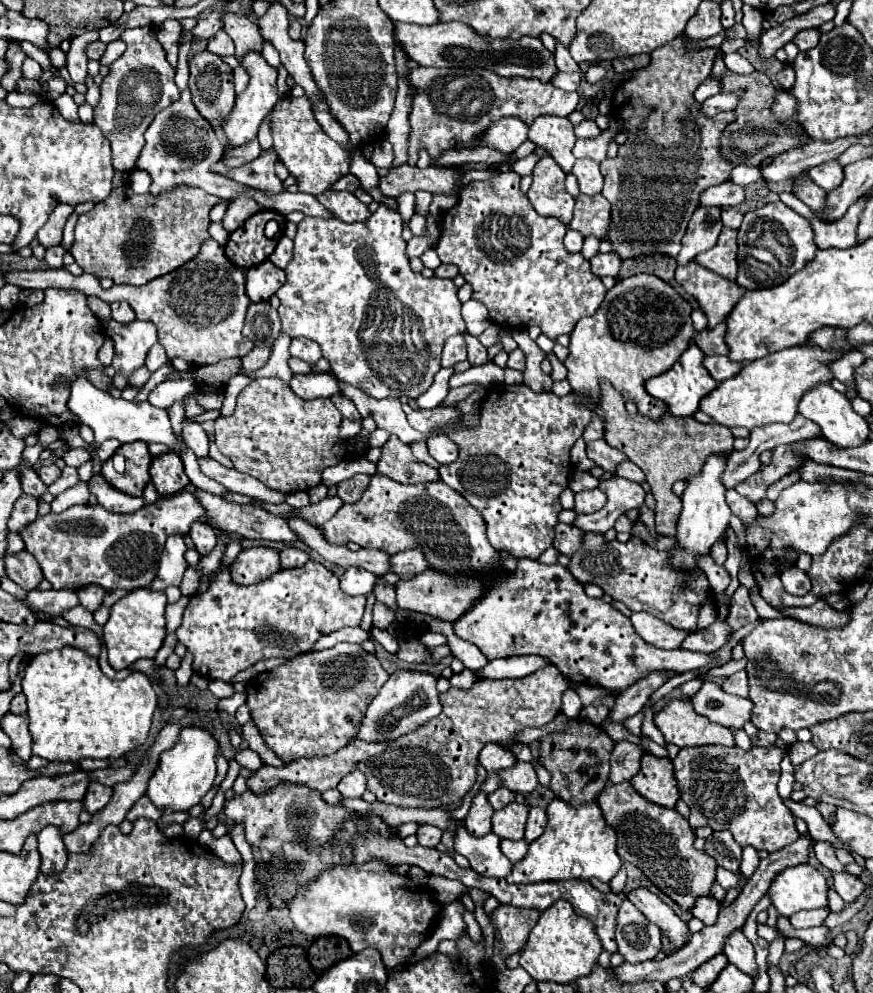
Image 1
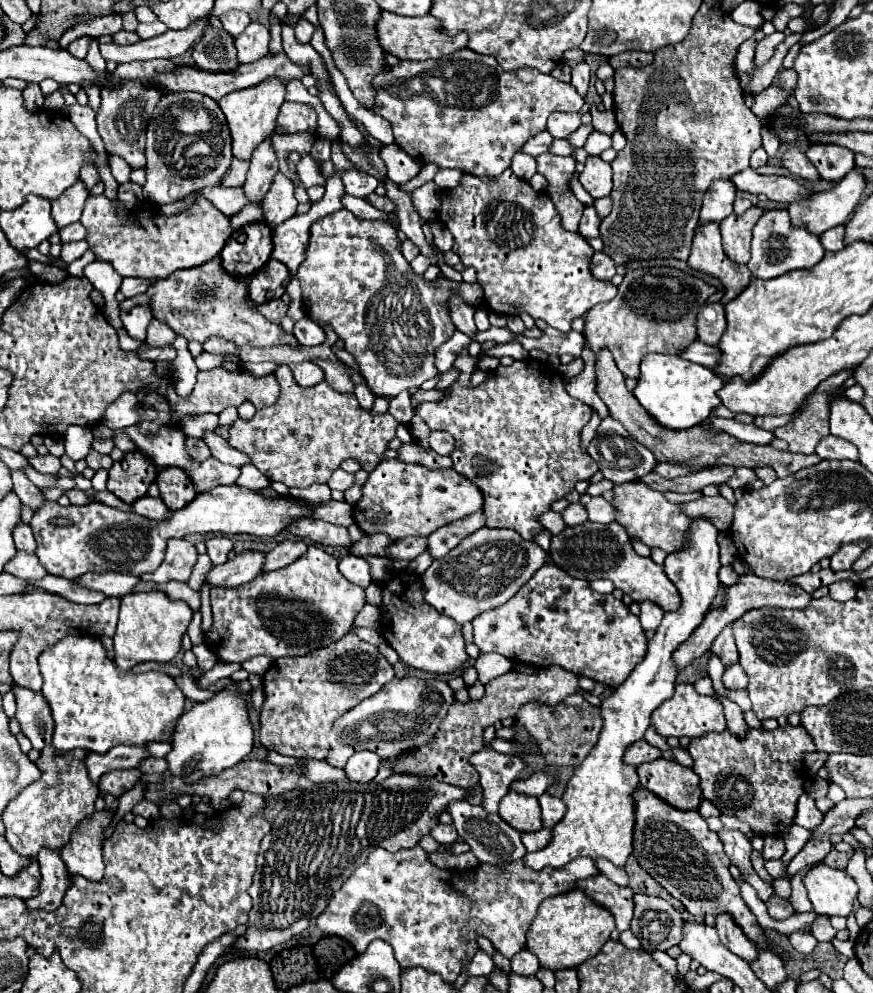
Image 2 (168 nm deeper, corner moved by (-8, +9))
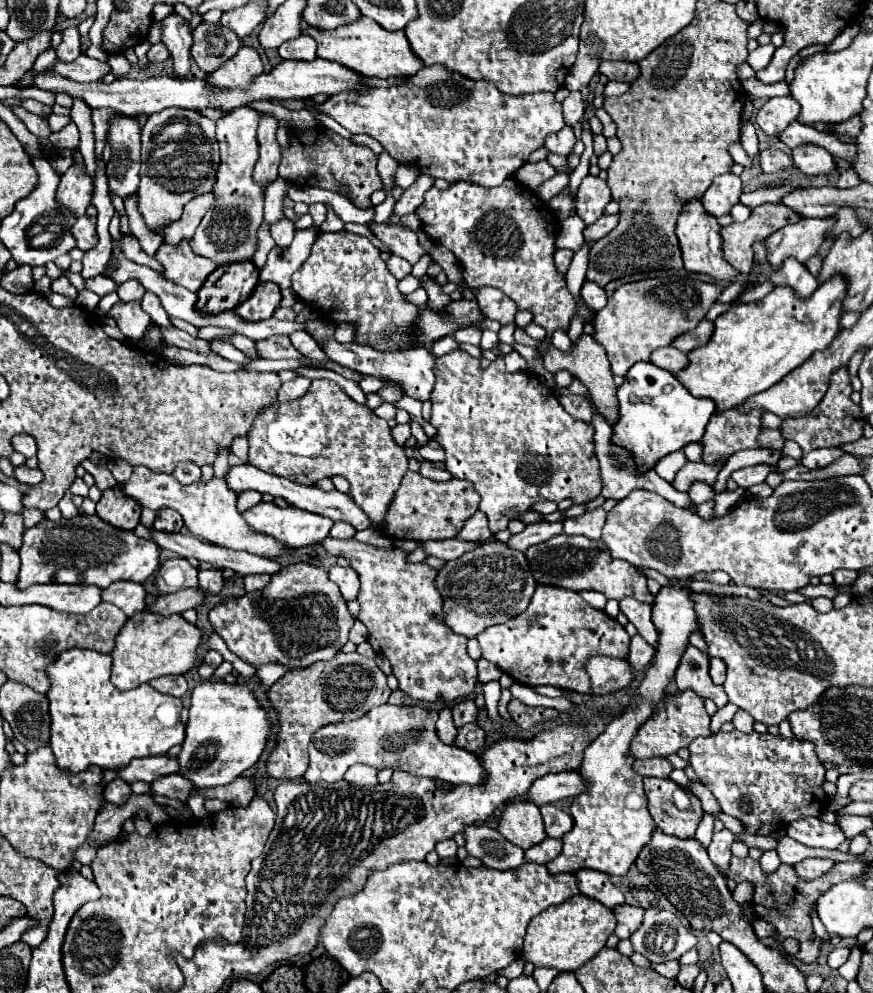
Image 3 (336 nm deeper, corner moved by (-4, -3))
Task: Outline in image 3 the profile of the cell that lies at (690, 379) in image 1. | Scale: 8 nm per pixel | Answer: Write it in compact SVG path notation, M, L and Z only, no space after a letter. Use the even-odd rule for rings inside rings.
M650 362L634 364L628 370L626 380L618 388L616 396L618 396L618 402L620 402L620 420L614 426L614 444L624 446L626 450L632 452L640 472L646 472L646 470L654 468L658 458L662 458L670 452L682 450L690 442L698 442L702 438L702 432L704 432L710 416L716 412L716 404L710 398L694 398L690 394L690 390L686 390L686 386L682 382L678 382L678 378L672 372L668 372L664 368L658 368Z

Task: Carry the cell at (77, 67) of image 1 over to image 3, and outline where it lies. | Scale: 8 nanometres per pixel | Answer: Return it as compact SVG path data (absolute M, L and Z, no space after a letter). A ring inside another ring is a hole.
M66 28L62 30L62 44L56 48L56 54L62 62L72 62L76 60L80 52L80 38L78 38L78 28Z

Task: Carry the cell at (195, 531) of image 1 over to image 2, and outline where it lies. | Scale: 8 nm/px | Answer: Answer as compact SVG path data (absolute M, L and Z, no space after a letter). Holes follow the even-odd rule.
M220 536L220 538L206 540L206 546L208 546L208 556L212 564L224 564L228 560L228 552L232 550L232 540Z

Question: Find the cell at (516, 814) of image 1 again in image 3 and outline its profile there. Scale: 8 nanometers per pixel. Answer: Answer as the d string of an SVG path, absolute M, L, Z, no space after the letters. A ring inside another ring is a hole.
M514 800L504 808L504 812L500 816L498 832L508 842L512 842L524 850L540 844L540 840L546 838L538 806L534 806L530 802L520 802L520 800Z

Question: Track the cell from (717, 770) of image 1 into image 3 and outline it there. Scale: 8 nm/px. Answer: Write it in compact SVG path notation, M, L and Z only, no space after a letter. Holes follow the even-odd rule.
M732 730L728 734L718 732L708 738L696 738L688 746L688 750L690 750L690 764L698 774L698 780L714 794L722 812L740 820L748 834L756 834L764 824L784 826L804 816L818 816L820 810L826 808L828 798L822 792L826 768L818 760L814 752L814 744L808 740L782 738L782 736L758 734L758 732L742 734L738 730Z

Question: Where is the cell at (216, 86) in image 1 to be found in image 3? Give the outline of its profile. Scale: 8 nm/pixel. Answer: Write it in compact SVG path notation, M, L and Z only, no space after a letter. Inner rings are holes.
M202 22L192 32L192 36L194 36L192 58L196 60L198 68L204 70L206 74L216 72L240 48L240 38L220 24Z

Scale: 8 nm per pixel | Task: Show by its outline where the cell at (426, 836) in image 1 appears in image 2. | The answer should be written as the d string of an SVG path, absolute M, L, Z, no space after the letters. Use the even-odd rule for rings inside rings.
M438 824L438 826L430 832L430 836L432 836L438 844L452 844L452 842L458 840L456 828L454 828L454 826L446 826L446 824Z

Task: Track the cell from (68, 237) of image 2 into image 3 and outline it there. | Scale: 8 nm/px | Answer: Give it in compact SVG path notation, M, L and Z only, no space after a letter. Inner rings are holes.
M78 218L74 228L74 240L76 240L76 248L80 250L90 250L96 246L98 242L98 236L96 236L96 218Z

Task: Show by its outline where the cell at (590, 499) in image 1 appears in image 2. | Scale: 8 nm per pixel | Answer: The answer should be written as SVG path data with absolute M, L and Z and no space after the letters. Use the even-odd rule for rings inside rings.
M582 496L580 504L586 508L588 512L588 520L590 522L602 522L602 524L610 524L614 522L614 512L610 512L610 502L606 502L602 496Z

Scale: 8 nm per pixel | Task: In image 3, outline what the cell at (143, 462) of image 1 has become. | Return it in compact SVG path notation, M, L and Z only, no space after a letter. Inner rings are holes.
M120 484L104 490L100 502L96 504L96 514L108 524L122 530L136 528L136 524L140 522L140 510L142 506L136 500L130 500L130 496L122 492Z

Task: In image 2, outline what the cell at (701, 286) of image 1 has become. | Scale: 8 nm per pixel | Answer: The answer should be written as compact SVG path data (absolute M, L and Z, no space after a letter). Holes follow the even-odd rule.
M700 224L696 228L688 264L690 268L716 276L724 282L726 294L722 298L722 304L728 304L732 298L736 298L750 284L752 278L748 266L736 264L724 254L718 224Z

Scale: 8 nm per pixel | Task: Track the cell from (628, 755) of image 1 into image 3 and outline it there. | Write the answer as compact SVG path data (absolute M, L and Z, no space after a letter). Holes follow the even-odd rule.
M646 758L646 760L634 760L634 770L640 776L656 776L656 778L668 778L668 774L674 770L672 764L666 758Z

